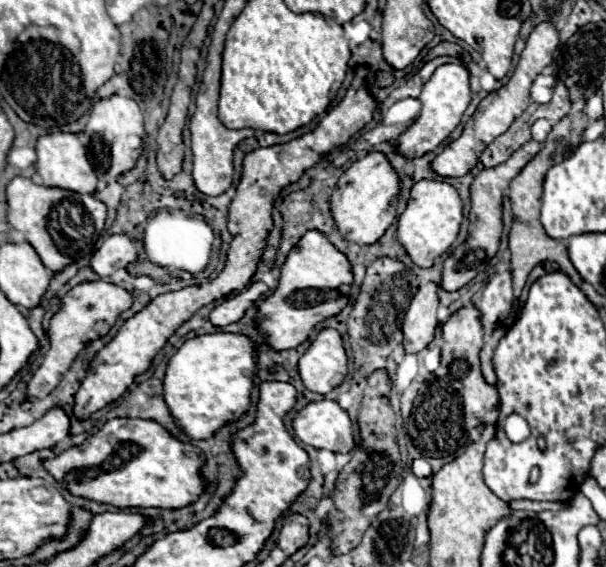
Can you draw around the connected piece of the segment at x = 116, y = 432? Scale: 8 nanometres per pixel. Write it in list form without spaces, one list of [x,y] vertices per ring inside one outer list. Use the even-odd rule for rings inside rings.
[[[111,419],[83,445],[45,461],[45,469],[71,495],[121,509],[179,509],[195,503],[205,491],[205,479],[199,475],[203,465],[205,453],[199,447],[179,441],[153,419]]]

